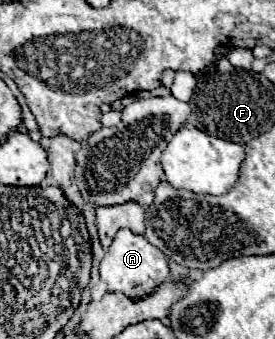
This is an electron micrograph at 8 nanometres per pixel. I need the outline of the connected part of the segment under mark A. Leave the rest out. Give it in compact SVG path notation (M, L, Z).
M123 229L115 235L109 251L105 253L99 265L99 273L101 281L107 283L109 293L123 293L129 299L139 301L155 293L157 287L167 281L169 267L167 267L167 257L155 245L151 245L143 235L133 235L131 231Z

